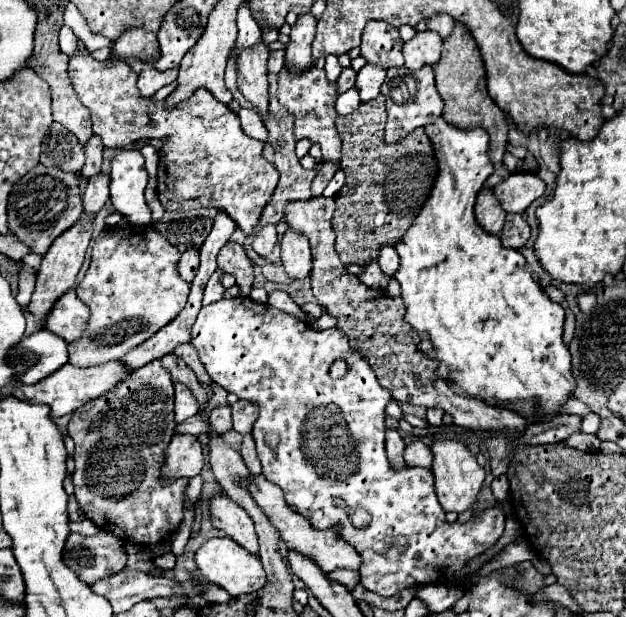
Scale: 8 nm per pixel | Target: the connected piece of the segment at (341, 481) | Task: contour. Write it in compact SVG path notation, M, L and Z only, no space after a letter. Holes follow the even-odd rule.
M236 297L202 307L196 323L192 325L190 343L198 351L198 357L212 381L226 391L236 393L240 399L260 405L260 415L254 423L252 435L262 463L262 475L276 483L284 491L286 503L304 515L316 529L338 527L340 535L362 557L360 583L366 589L382 597L390 597L412 585L448 585L470 559L492 547L504 533L504 515L496 507L486 509L478 519L468 523L448 523L444 519L444 509L440 509L430 469L414 467L414 471L392 471L384 453L386 405L392 395L388 389L380 387L368 361L350 349L348 337L342 331L316 331L268 303L262 305L248 297ZM336 359L344 359L348 363L348 371L342 379L330 379L328 373ZM268 433L276 433L280 437L280 443L274 449L264 443ZM348 507L362 507L370 515L370 525L354 527Z

